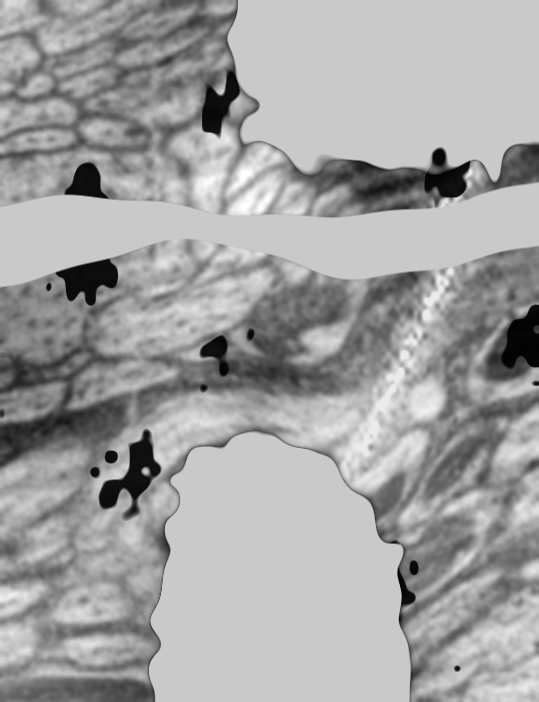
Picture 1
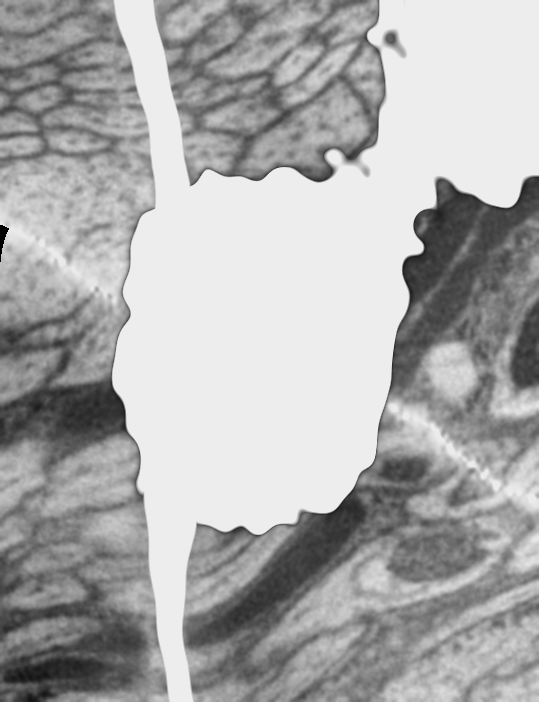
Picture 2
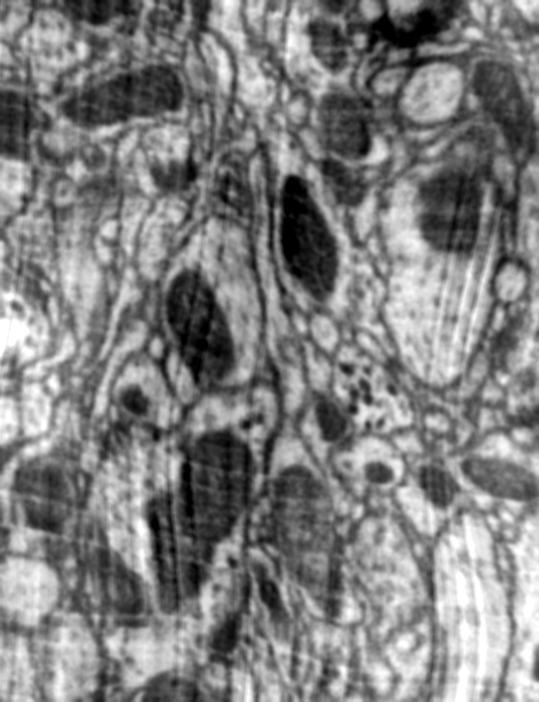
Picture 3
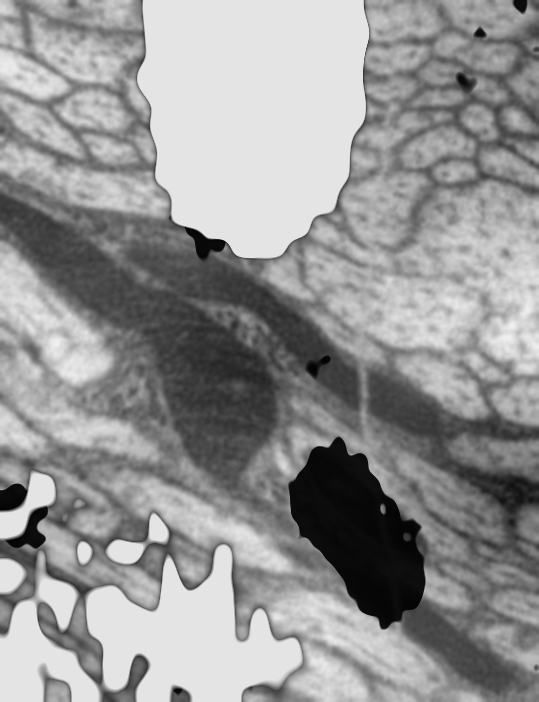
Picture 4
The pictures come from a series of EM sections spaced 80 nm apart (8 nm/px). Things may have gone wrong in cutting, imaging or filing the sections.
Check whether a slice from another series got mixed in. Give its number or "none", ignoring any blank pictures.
3

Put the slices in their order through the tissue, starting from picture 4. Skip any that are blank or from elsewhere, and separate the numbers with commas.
4, 2, 1

